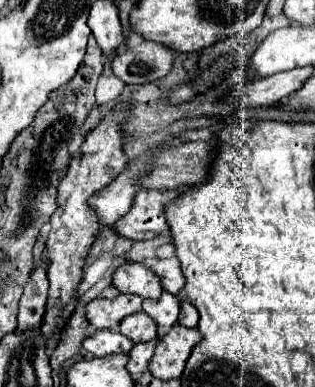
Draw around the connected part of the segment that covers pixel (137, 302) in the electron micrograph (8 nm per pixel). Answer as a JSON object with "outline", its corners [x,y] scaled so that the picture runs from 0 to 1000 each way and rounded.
{"outline":[[[384,757],[365,773],[295,773],[276,788],[276,824],[308,850],[371,850],[384,824],[448,804],[454,773],[441,762]]]}

